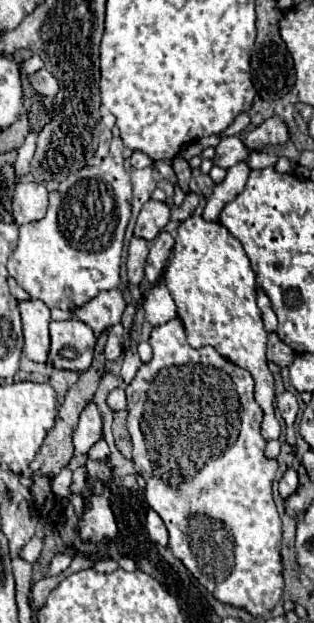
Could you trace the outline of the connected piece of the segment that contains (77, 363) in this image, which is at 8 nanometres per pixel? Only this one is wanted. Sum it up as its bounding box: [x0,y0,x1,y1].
[50,319,94,371]

